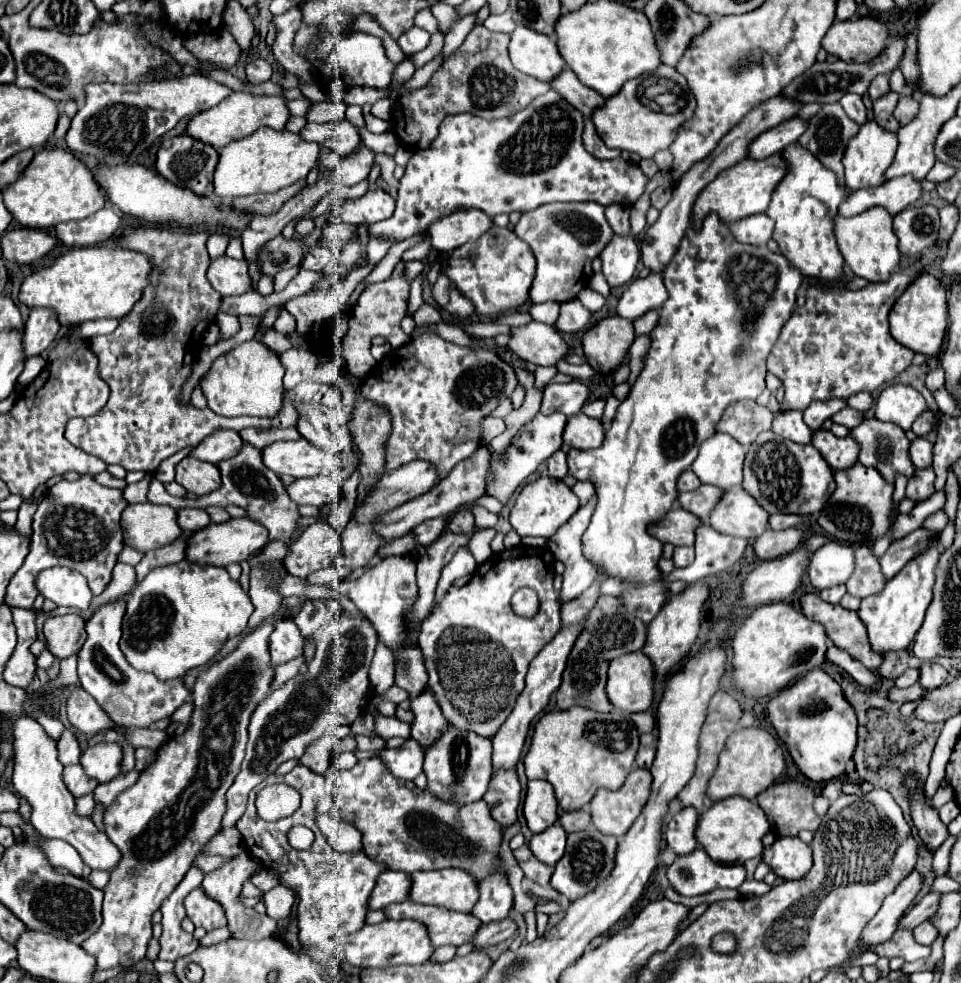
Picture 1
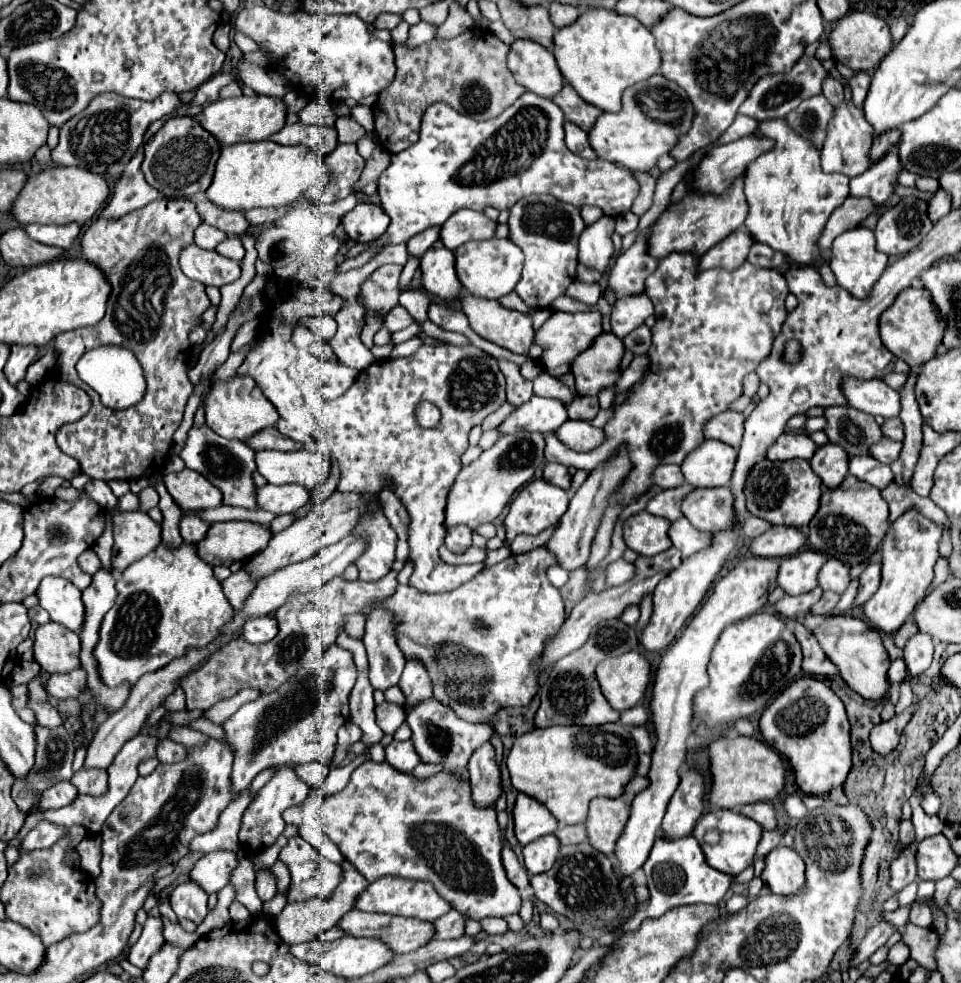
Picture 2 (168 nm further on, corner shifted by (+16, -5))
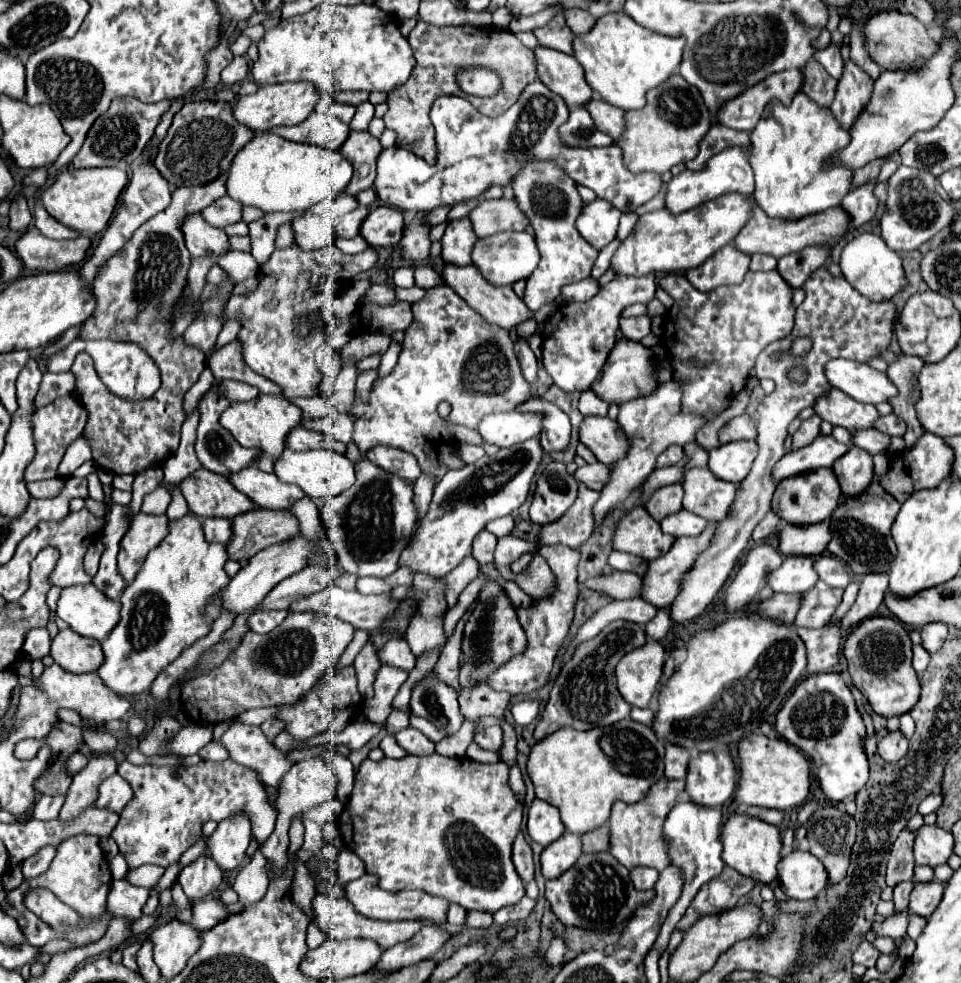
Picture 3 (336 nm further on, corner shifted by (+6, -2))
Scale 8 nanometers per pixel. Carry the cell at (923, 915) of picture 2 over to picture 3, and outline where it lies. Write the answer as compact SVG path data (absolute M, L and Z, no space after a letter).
M916 882L910 892L910 912L928 918L934 908L938 906L938 900L942 900L942 884L932 882Z

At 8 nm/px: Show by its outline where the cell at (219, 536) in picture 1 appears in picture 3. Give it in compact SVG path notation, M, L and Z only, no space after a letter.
M254 508L232 520L234 536L226 546L230 560L248 560L260 550L292 540L300 534L298 518L288 512L274 512L270 508Z

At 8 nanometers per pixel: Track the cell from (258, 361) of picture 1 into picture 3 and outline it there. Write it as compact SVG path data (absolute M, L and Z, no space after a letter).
M260 394L250 402L234 402L220 416L222 428L226 428L236 438L238 444L242 444L244 448L258 448L264 454L270 454L274 460L282 456L282 450L286 448L286 438L296 426L300 426L300 420L302 410L298 406L290 404L282 396L268 396L268 394Z

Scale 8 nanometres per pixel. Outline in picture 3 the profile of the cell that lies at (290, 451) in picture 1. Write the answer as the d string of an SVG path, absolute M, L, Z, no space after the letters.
M288 448L288 452L284 450L282 458L274 464L274 472L282 482L300 486L306 492L306 496L310 496L312 500L328 500L332 496L338 496L344 490L348 490L356 480L354 464L346 456L342 456L334 450L294 452L294 450Z

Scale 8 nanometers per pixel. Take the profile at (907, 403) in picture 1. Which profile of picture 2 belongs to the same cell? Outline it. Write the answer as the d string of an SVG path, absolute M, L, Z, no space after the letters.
M844 379L842 391L848 397L850 407L864 411L868 415L890 419L898 417L900 413L900 393L880 379L870 381Z

